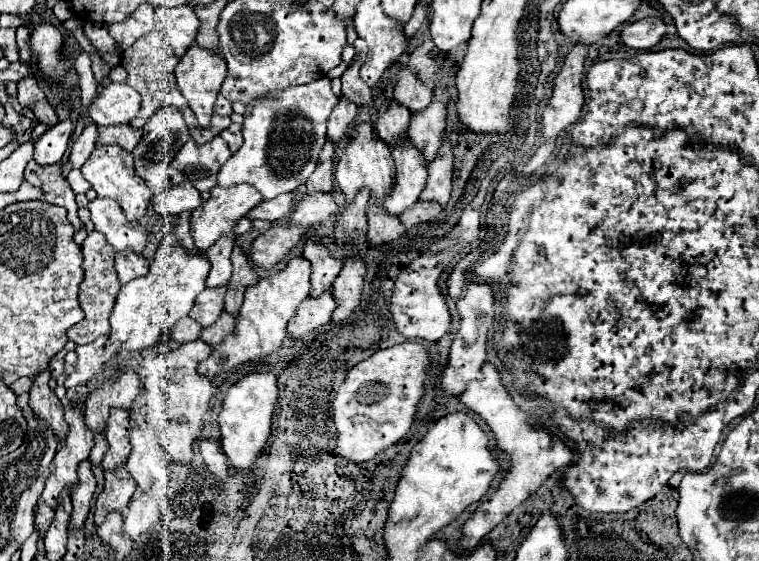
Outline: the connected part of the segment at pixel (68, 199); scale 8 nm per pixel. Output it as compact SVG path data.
M28 162L26 168L26 180L32 182L32 186L38 186L44 190L44 198L50 204L64 206L68 210L68 219L74 228L80 228L82 222L78 218L78 206L76 206L75 193L72 192L68 180L62 176L62 170L58 164L42 168L36 162Z

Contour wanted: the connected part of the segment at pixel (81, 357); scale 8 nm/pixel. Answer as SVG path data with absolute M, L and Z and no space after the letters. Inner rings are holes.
M100 336L90 344L84 346L76 346L76 370L66 378L64 386L66 388L76 388L78 384L88 382L92 376L102 372L102 364L106 362L106 340L108 336Z

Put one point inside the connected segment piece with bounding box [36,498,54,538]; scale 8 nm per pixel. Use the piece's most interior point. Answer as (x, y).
(44, 514)

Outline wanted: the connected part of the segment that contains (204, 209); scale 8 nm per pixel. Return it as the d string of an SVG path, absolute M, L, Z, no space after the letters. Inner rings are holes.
M238 184L238 186L228 186L228 188L214 186L210 190L210 194L212 194L210 200L204 202L200 208L196 208L192 212L192 218L190 218L190 230L192 230L194 246L200 252L206 252L220 236L230 234L230 228L234 228L234 222L238 218L246 216L246 212L252 210L254 206L258 206L262 200L262 194L258 190L254 190L254 186L248 186L248 184Z

